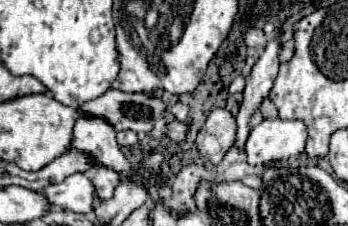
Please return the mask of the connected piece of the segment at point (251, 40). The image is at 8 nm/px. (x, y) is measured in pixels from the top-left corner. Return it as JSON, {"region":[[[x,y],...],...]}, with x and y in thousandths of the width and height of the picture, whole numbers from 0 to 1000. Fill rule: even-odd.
{"region":[[[713,128],[707,146],[707,199],[718,217],[736,217],[736,226],[753,226],[759,199],[764,199],[764,155],[753,128]]]}

